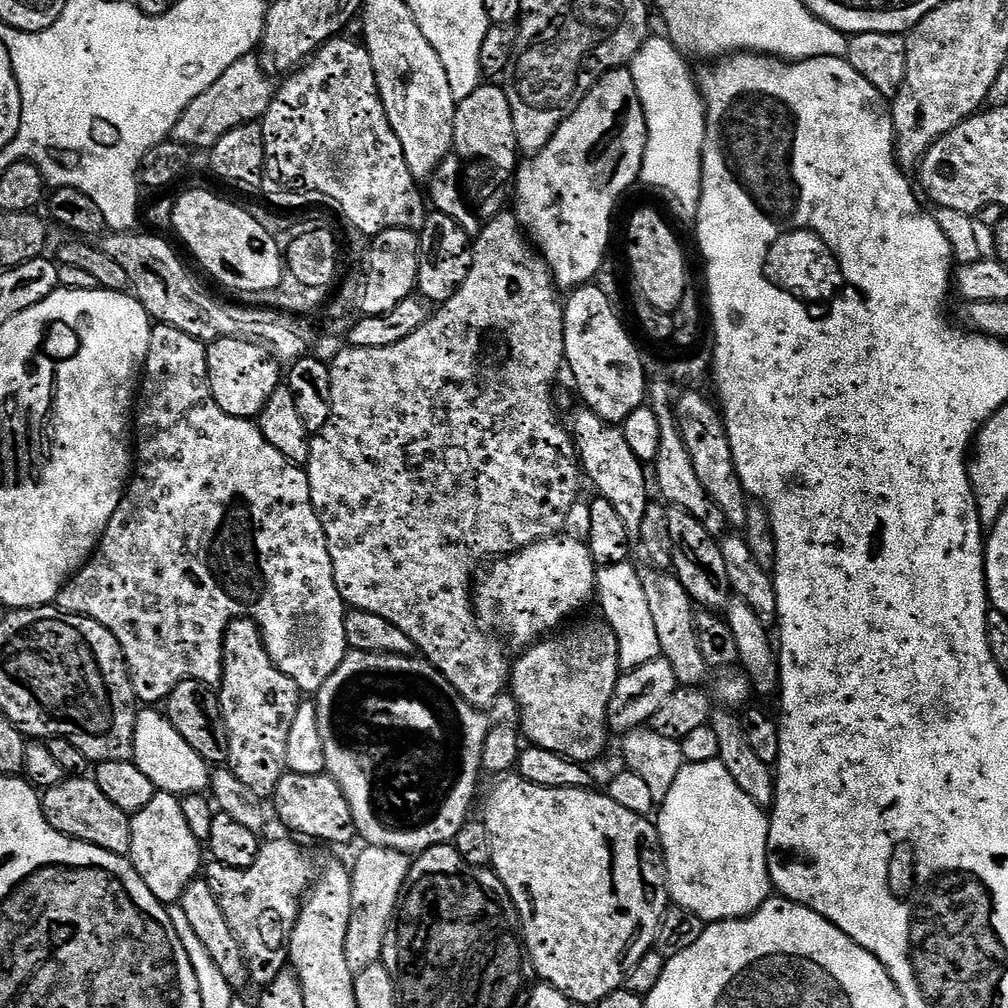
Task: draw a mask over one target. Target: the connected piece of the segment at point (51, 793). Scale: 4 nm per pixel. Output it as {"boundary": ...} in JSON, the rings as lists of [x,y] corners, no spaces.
{"boundary":[[[65,778],[60,784],[49,787],[42,796],[48,821],[59,832],[75,836],[88,844],[98,846],[110,854],[128,856],[132,850],[132,822],[129,813],[123,812],[108,799],[92,778]]]}

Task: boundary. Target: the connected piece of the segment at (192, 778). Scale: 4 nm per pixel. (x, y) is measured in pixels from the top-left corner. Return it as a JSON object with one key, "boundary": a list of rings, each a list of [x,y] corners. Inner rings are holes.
{"boundary":[[[145,707],[136,715],[132,761],[150,779],[157,791],[172,795],[198,794],[211,787],[211,767],[168,720],[167,715],[153,707]]]}

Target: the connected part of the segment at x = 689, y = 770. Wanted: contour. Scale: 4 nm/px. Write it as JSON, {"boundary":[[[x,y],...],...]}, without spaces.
{"boundary":[[[719,758],[686,762],[670,786],[670,794],[659,801],[654,823],[664,851],[668,894],[671,903],[705,922],[739,920],[757,912],[773,895],[768,873],[768,825],[770,816],[730,774]]]}

